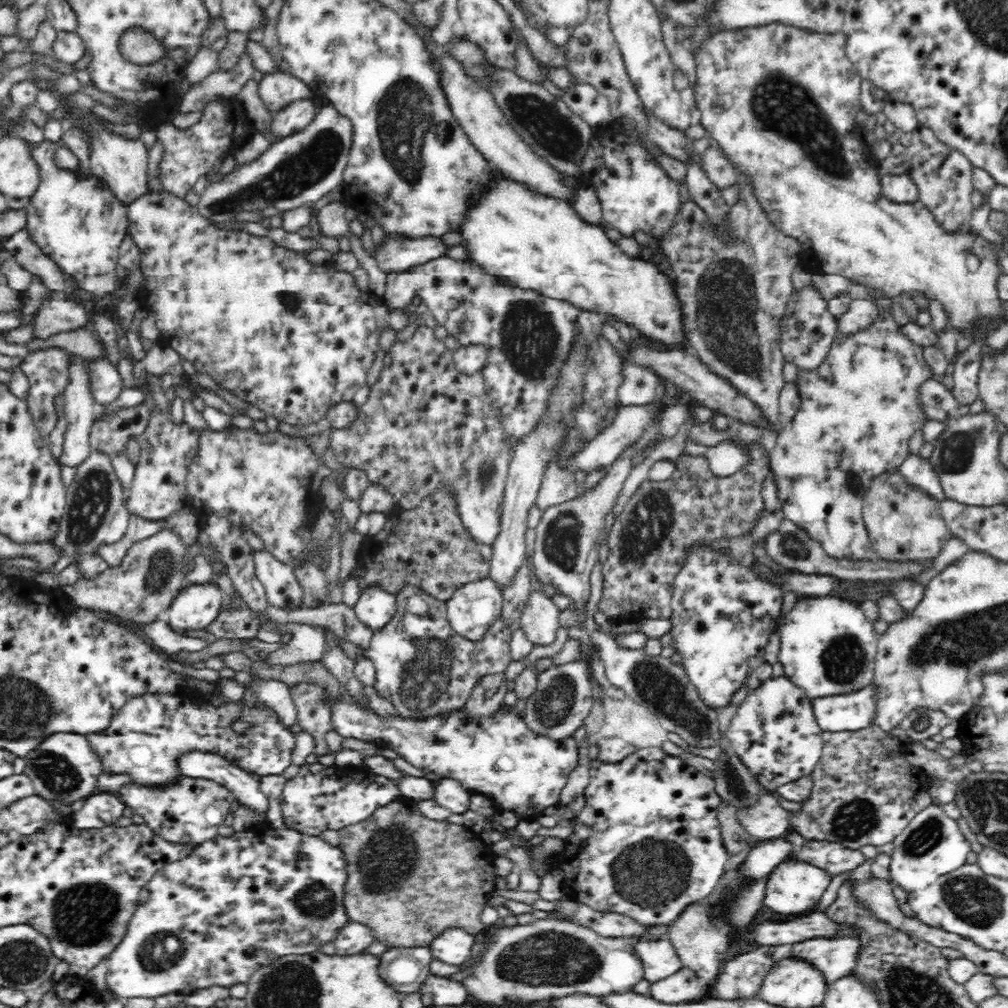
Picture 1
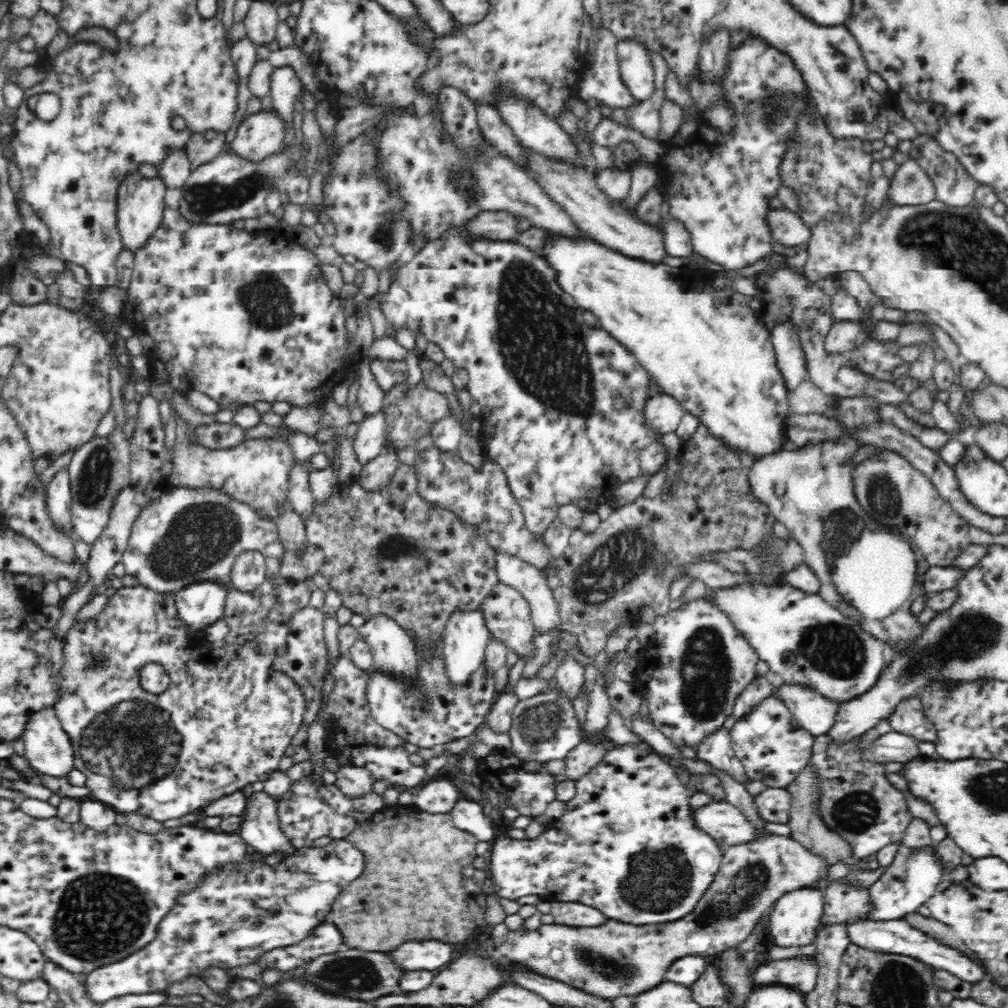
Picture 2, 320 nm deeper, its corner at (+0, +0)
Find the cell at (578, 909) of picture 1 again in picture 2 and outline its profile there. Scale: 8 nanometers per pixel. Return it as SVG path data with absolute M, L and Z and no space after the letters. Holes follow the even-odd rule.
M551 900L551 912L550 915L554 917L554 923L564 926L574 926L574 927L588 927L592 926L604 926L609 919L602 914L601 910L586 906L584 904L579 904L578 902L561 902Z

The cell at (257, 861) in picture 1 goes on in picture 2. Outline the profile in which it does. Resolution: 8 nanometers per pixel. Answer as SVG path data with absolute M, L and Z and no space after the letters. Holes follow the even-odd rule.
M333 839L322 848L316 846L293 847L288 856L270 866L264 853L250 850L241 861L227 862L202 875L192 892L180 892L172 910L156 928L155 937L140 950L120 962L102 966L86 976L88 997L103 1003L126 994L163 993L174 982L196 976L208 969L234 970L248 964L258 964L260 958L272 950L294 946L310 937L326 923L334 902L364 868L364 857L344 839Z

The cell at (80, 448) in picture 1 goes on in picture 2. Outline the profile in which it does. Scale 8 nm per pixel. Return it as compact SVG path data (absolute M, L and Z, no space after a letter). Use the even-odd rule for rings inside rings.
M60 468L46 486L46 507L56 526L71 533L71 479L69 468Z

